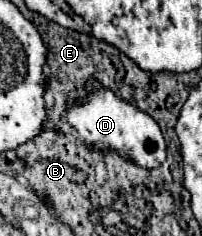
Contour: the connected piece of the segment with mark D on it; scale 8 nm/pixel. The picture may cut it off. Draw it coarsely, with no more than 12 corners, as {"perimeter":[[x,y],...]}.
{"perimeter":[[99,83],[67,119],[87,145],[159,167],[159,125]]}

